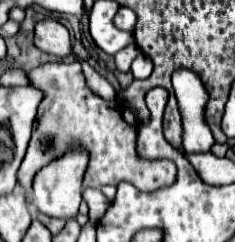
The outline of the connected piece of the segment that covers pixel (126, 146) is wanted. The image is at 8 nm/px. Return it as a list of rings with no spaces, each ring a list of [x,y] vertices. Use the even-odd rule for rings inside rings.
[[[78,61],[44,63],[28,73],[28,81],[32,87],[42,91],[42,103],[38,105],[28,151],[18,171],[18,183],[24,187],[26,195],[30,195],[38,169],[54,159],[60,159],[62,153],[66,153],[70,147],[84,147],[88,151],[88,169],[82,181],[84,187],[98,189],[102,185],[118,185],[128,181],[140,191],[154,191],[176,181],[176,167],[168,159],[148,161],[138,157],[134,143],[138,127],[136,115],[122,105],[114,109],[110,103],[90,93],[82,75],[82,65]]]

